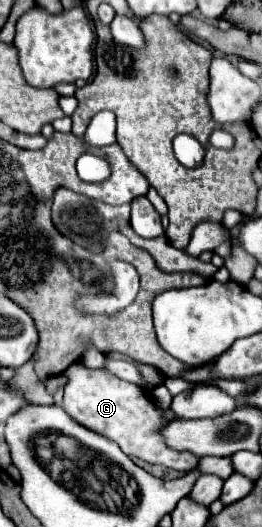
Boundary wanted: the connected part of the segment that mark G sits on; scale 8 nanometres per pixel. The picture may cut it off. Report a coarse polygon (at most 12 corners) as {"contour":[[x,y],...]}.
{"contour":[[69,366],[63,410],[149,464],[189,472],[153,396],[107,370]]}

